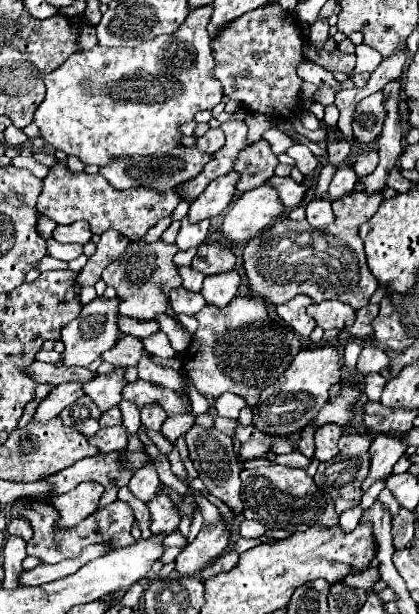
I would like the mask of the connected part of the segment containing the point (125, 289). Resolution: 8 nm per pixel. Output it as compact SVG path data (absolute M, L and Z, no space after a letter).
M162 240L154 244L130 242L126 252L118 256L104 272L102 278L108 286L112 286L120 298L120 314L136 320L156 320L158 314L164 314L168 308L168 292L182 286L180 276L176 274L176 266L172 262L178 252L176 244L164 244Z

